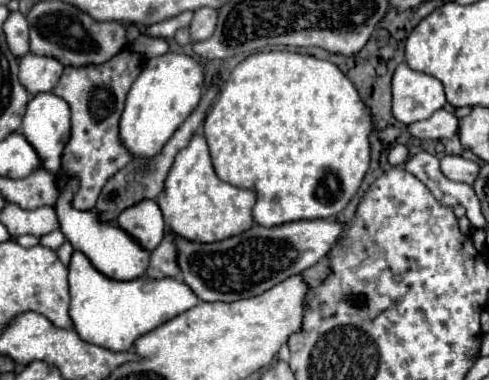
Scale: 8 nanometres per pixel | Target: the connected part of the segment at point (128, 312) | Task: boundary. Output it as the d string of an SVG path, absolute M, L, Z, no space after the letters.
M82 251L72 253L70 265L68 265L68 283L70 283L70 297L72 297L70 317L74 321L74 329L78 331L78 335L84 341L90 341L94 345L102 345L102 347L114 349L114 351L130 351L138 337L150 333L152 329L160 327L162 323L170 321L172 317L192 309L200 301L198 297L194 297L194 291L184 281L178 281L174 277L162 277L158 281L154 281L150 277L138 277L132 281L114 281L114 279L106 277L104 273L100 273Z

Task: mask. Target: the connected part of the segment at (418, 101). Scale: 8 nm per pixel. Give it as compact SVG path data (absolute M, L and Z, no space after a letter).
M400 63L394 71L392 95L392 113L404 125L430 119L446 105L442 83L426 73L410 69L406 63Z

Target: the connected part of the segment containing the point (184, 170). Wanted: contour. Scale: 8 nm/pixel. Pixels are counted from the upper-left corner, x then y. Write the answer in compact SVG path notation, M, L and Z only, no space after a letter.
M194 135L190 145L178 151L166 177L164 191L156 197L156 201L164 213L166 225L178 237L186 237L186 241L214 243L244 233L254 225L252 207L256 203L256 193L252 189L238 189L216 177L206 139L202 135Z

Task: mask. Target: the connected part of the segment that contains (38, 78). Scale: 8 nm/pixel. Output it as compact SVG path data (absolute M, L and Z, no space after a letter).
M26 53L20 59L20 83L26 87L28 93L36 95L42 91L52 91L62 75L64 65L54 57L42 57L34 53Z

